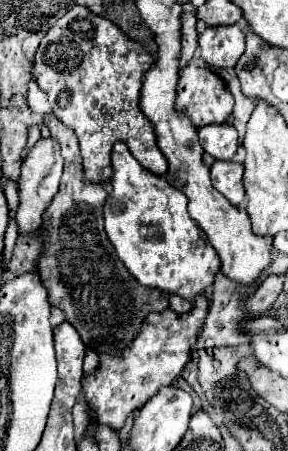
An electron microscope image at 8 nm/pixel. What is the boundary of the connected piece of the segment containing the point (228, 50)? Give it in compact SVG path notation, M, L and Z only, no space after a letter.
M240 25L208 27L200 33L200 57L214 69L230 69L244 53L244 31Z

